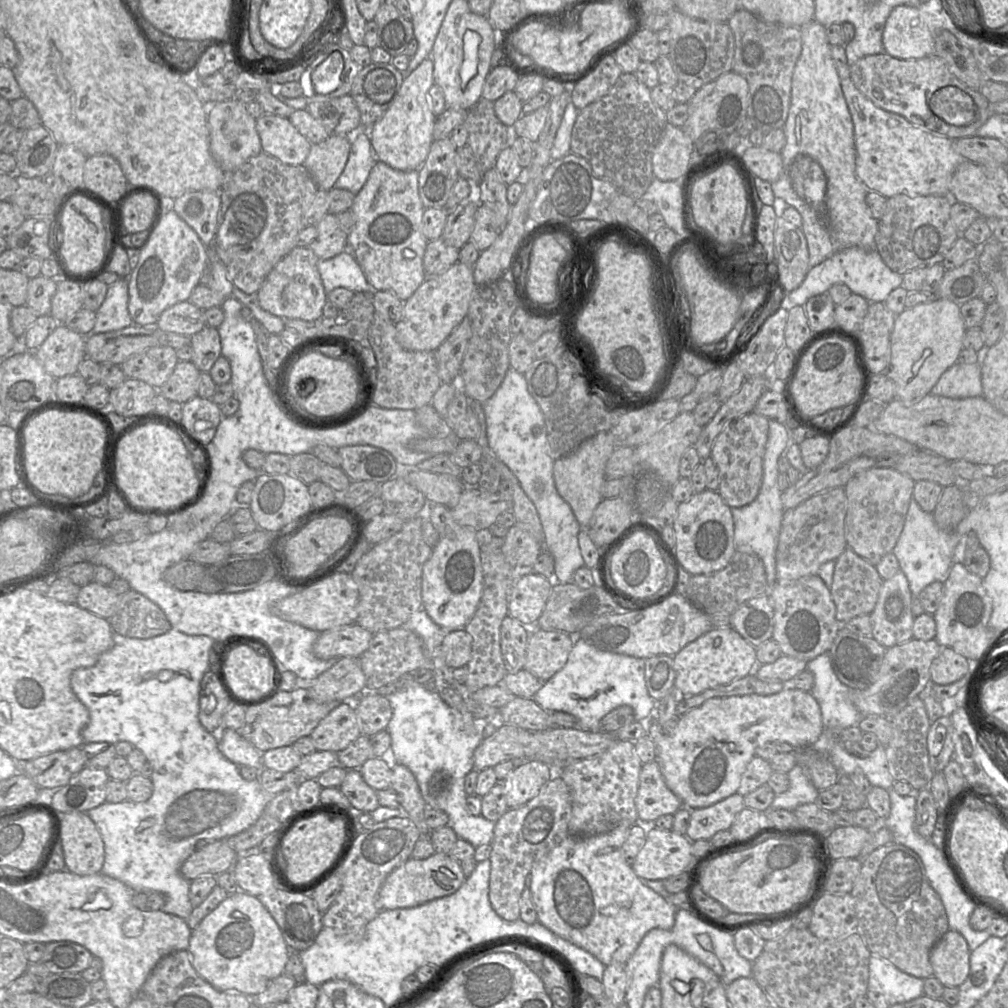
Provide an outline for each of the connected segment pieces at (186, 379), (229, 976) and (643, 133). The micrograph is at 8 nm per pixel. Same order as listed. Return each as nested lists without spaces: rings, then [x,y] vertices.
[[[179,361],[158,393],[170,402],[184,404],[197,396],[200,374],[191,361]]]
[[[245,891],[228,895],[192,930],[188,953],[197,974],[221,992],[255,996],[284,973],[291,954],[282,933],[257,897]]]
[[[622,73],[617,79],[616,83],[611,87],[606,95],[598,99],[597,101],[589,104],[584,109],[578,111],[578,115],[574,126],[572,128],[571,139],[570,139],[570,152],[584,158],[590,164],[594,176],[603,181],[611,183],[617,188],[617,191],[627,195],[633,200],[639,200],[642,195],[646,192],[650,186],[654,175],[652,172],[652,154],[653,150],[660,139],[662,131],[667,124],[666,122],[666,112],[659,108],[650,97],[651,89],[649,89],[645,84],[640,82],[634,73]]]

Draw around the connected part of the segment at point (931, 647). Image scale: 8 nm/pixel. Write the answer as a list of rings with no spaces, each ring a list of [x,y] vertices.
[[[914,637],[907,642],[886,648],[875,681],[866,689],[851,689],[852,702],[862,716],[892,717],[896,715],[928,686],[931,663],[941,649],[935,638],[925,641]]]

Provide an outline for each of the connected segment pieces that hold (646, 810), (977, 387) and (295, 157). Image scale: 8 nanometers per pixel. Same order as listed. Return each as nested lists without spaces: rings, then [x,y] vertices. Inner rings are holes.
[[[657,760],[642,764],[635,803],[642,823],[653,823],[662,815],[674,815],[683,807],[682,800],[667,787]]]
[[[955,363],[941,375],[929,394],[952,399],[983,396],[981,365]]]
[[[263,114],[256,119],[262,151],[284,164],[303,165],[311,142],[286,117]]]

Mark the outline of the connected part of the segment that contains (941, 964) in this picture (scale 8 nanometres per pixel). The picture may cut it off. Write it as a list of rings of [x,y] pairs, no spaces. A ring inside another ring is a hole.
[[[949,929],[931,949],[933,975],[944,987],[959,987],[969,974],[970,954],[965,937]]]

